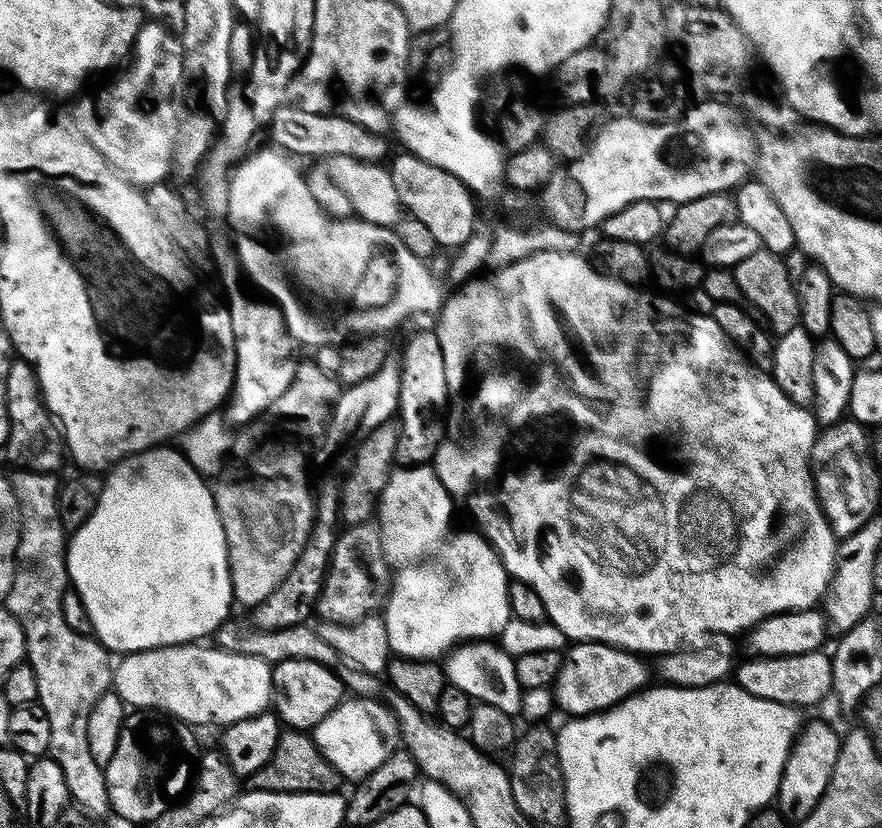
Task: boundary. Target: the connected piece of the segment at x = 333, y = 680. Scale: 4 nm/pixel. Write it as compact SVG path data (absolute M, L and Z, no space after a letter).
M287 658L273 663L270 704L275 715L292 730L315 728L317 722L335 708L345 695L344 684L334 673L336 672L331 667L314 660Z

